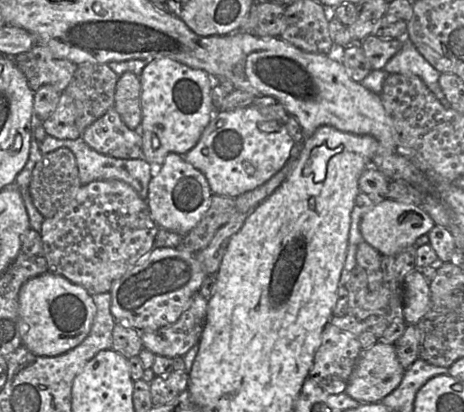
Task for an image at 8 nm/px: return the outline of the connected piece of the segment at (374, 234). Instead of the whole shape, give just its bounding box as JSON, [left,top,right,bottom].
[360,197,435,255]

